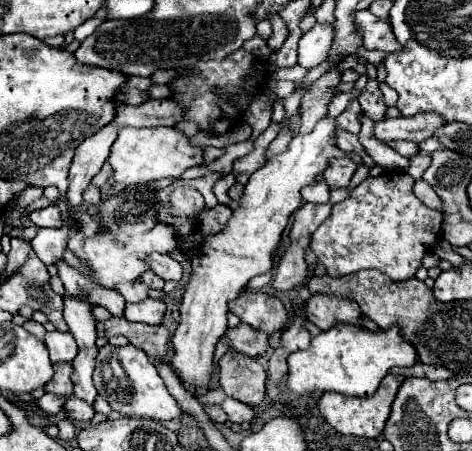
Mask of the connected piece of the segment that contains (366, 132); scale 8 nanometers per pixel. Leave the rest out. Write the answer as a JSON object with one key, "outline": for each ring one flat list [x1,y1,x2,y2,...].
{"outline":[[366,114,360,116,360,124,362,124,362,128,360,128,358,138,360,138,360,144,364,146,364,150,372,156,372,160,388,170,406,170,408,160,404,156,400,156,396,150,392,150,388,144,374,138,374,132,372,132,374,122]]}

